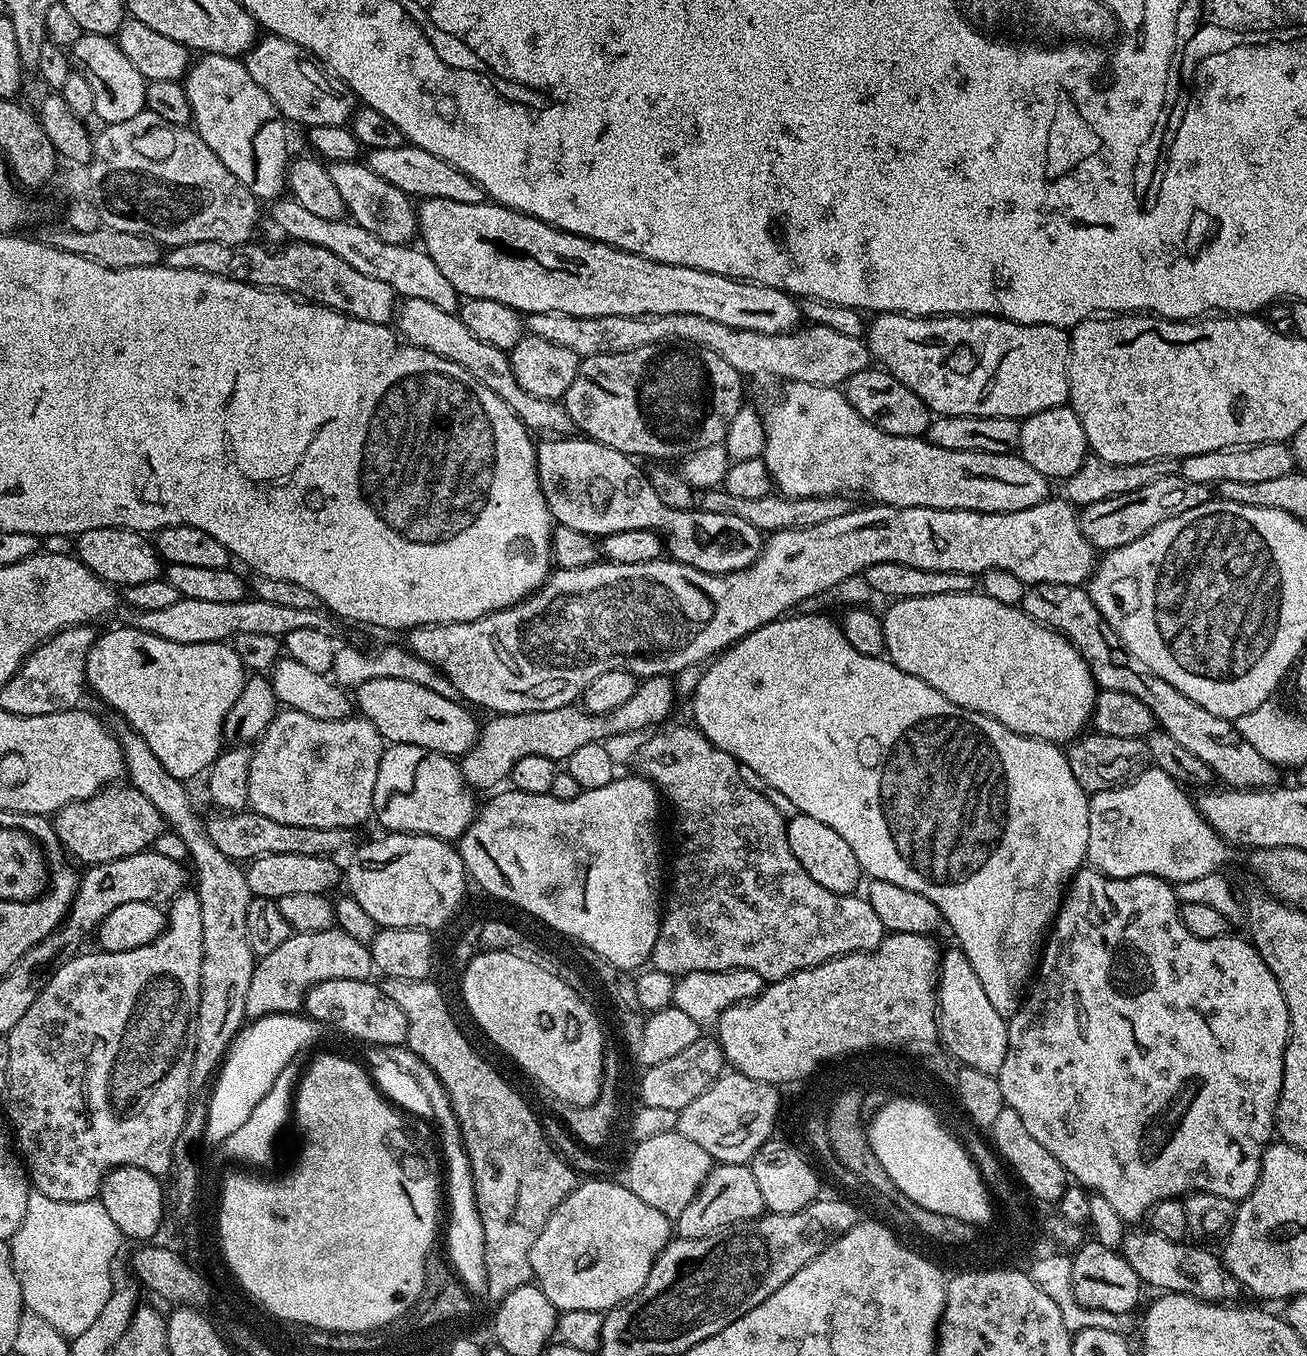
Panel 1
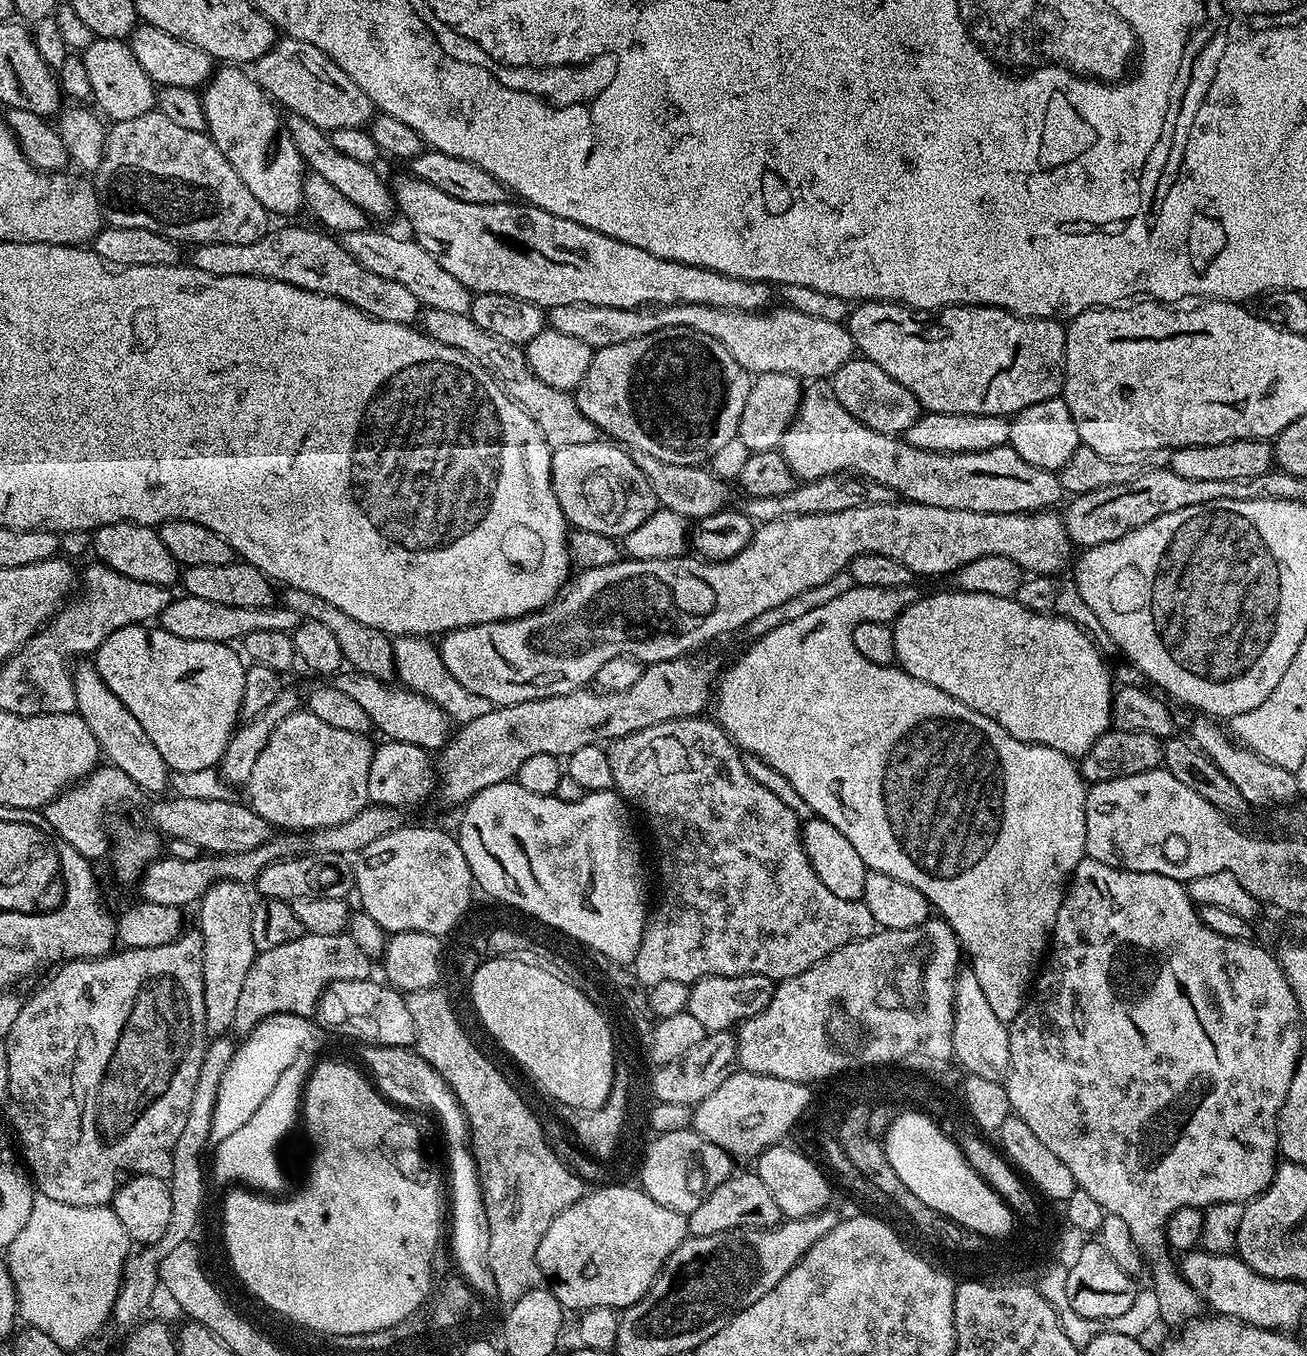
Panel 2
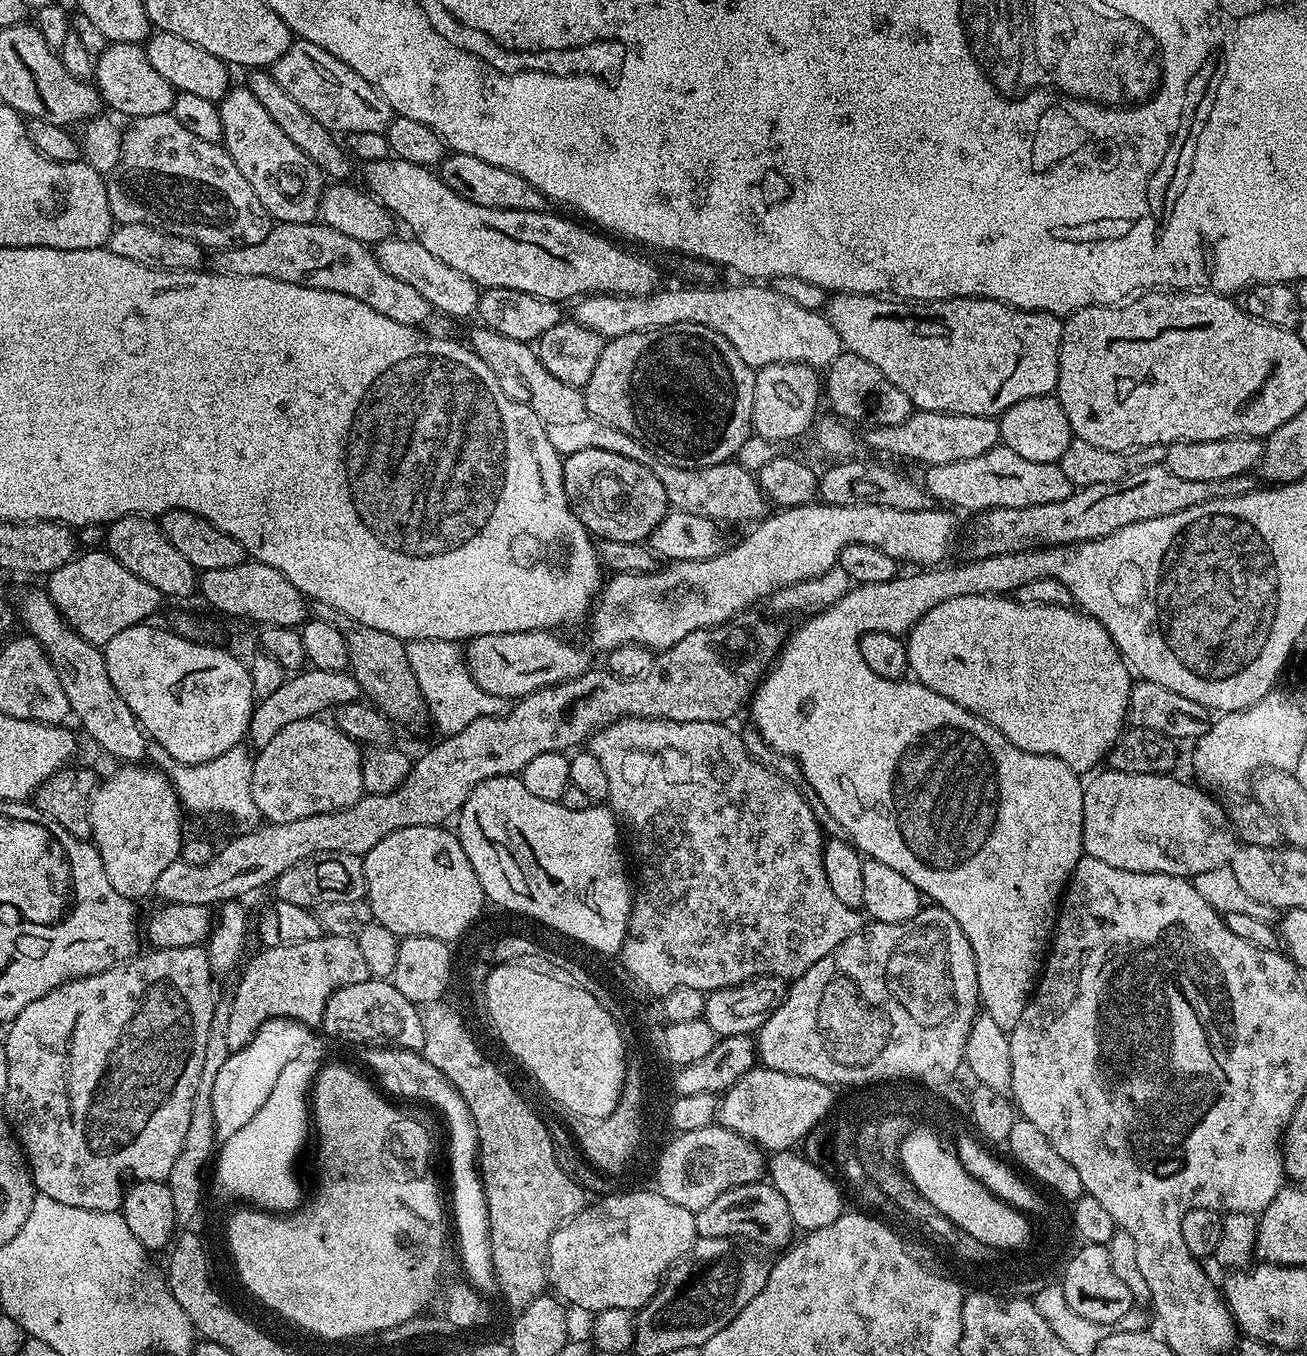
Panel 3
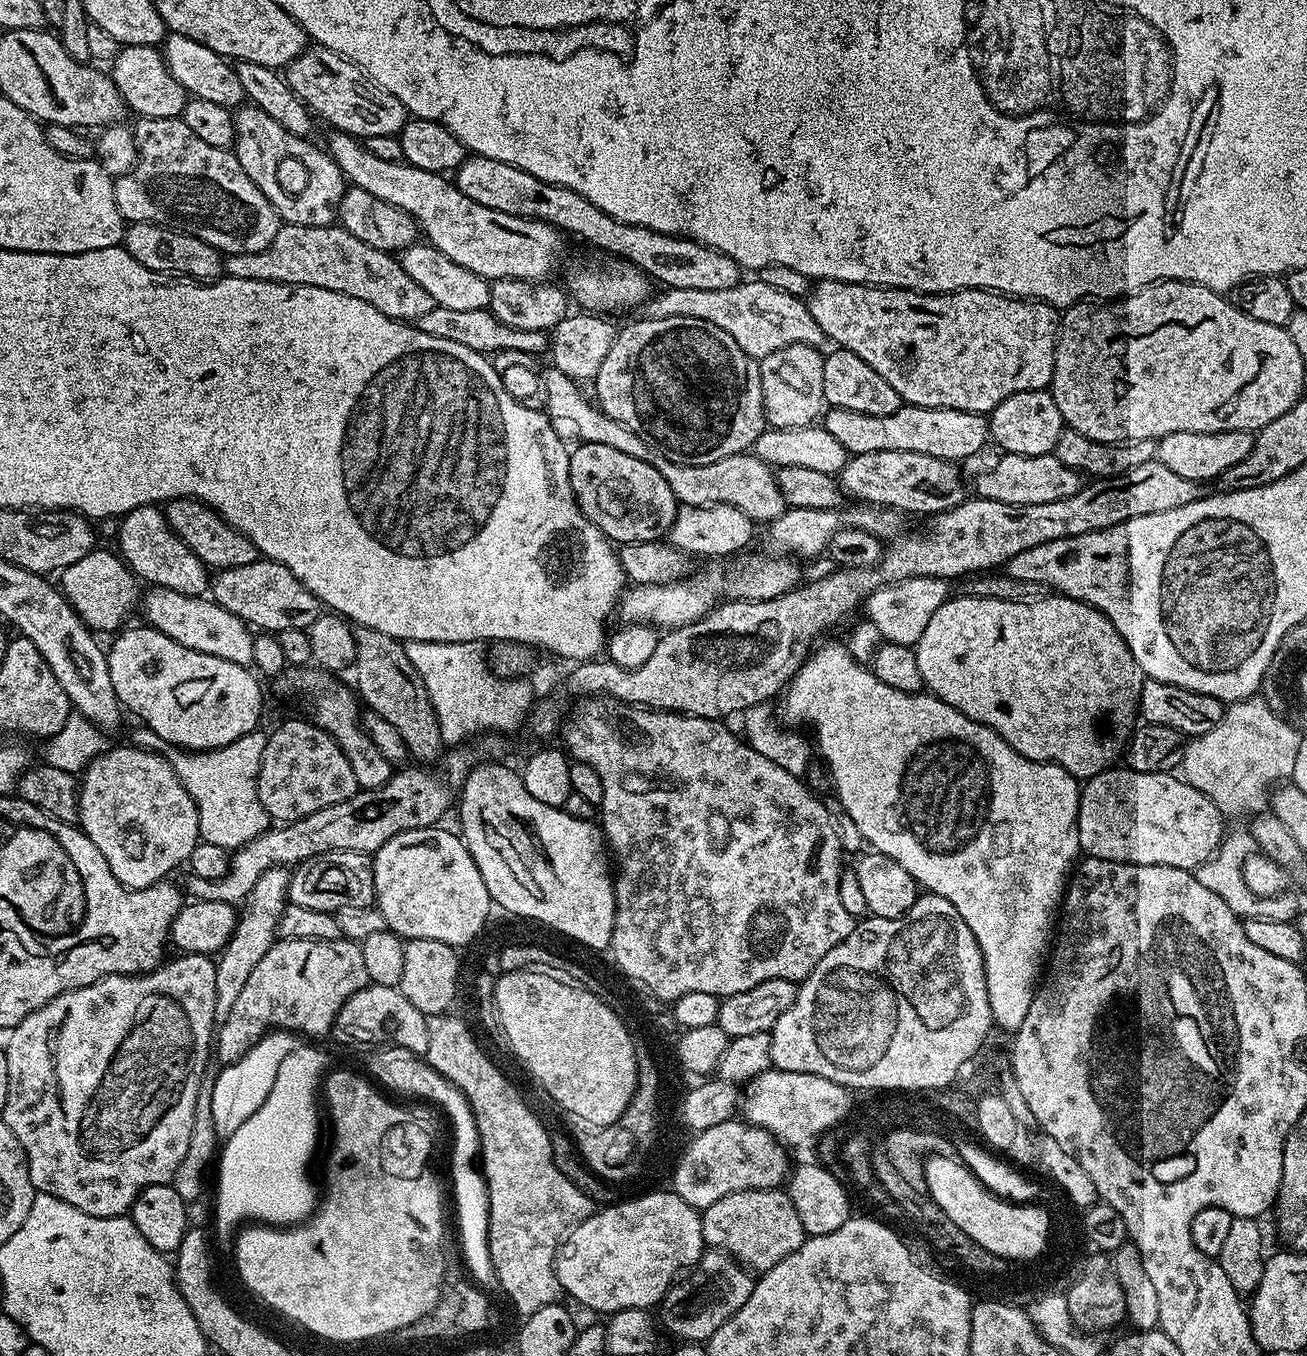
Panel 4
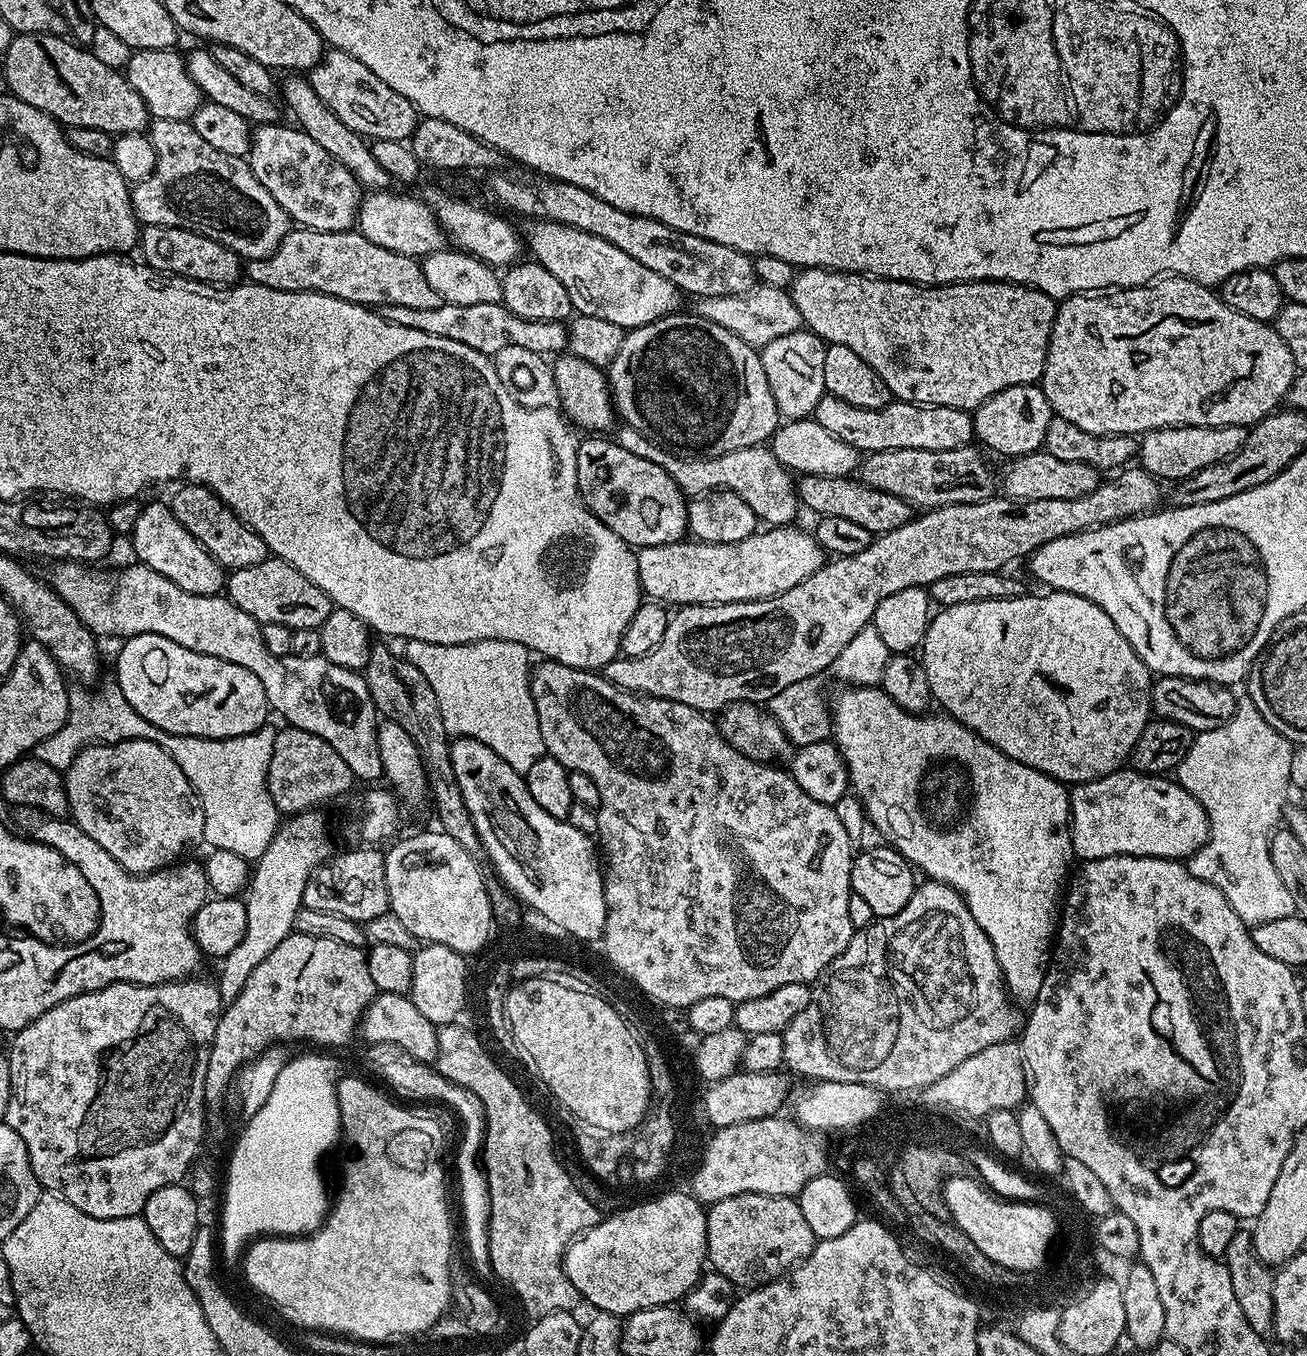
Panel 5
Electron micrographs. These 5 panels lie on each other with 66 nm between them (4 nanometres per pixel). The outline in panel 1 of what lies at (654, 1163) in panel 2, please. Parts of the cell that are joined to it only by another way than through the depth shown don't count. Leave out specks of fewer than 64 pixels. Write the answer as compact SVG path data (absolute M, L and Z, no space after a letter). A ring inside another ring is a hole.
M678 1130L658 1134L654 1138L646 1138L635 1145L632 1157L628 1160L628 1177L626 1183L629 1190L638 1194L646 1206L654 1206L654 1210L662 1210L669 1218L675 1218L686 1210L686 1206L700 1192L702 1182L706 1182L709 1172L714 1167L711 1156L690 1142Z

